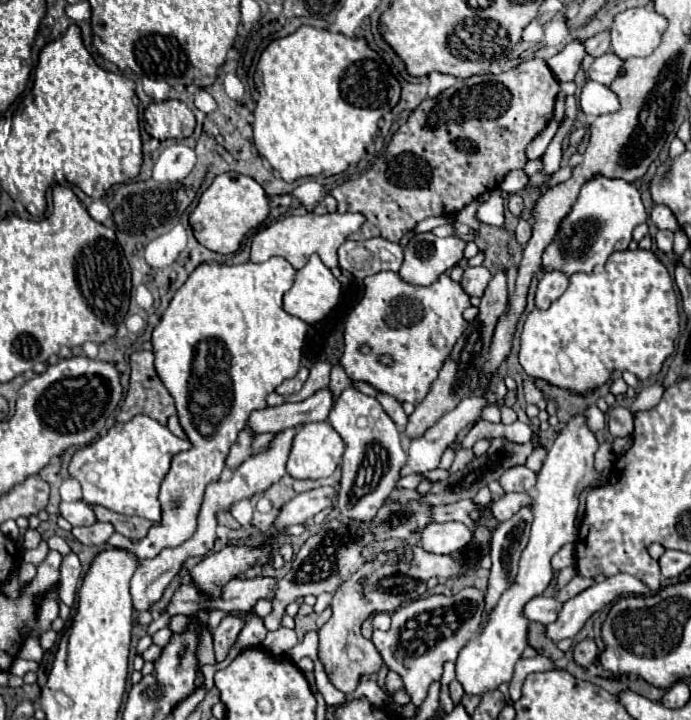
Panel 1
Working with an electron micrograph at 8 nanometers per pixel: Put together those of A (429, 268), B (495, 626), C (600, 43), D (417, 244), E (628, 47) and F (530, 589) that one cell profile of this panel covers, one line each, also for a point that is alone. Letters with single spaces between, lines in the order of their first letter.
A D
B F
C
E

